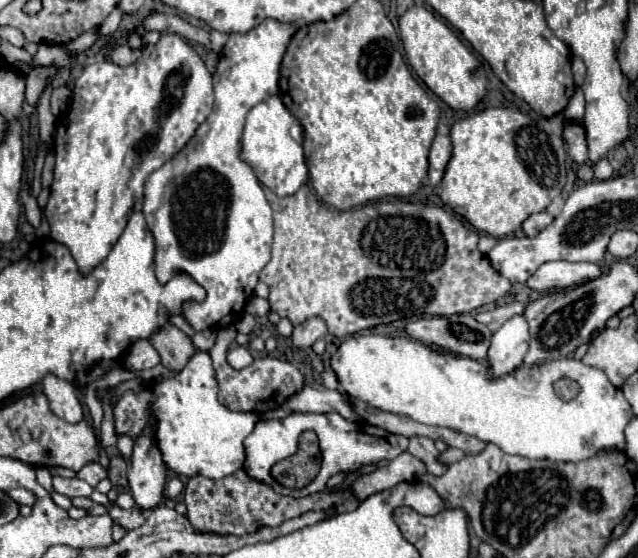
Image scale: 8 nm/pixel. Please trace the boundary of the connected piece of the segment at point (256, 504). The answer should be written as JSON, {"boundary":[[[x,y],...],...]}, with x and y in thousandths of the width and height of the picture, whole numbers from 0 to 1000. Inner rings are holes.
{"boundary":[[[382,841],[351,855],[351,858],[326,858],[317,851],[307,851],[295,862],[288,880],[288,901],[295,909],[295,930],[304,944],[304,952],[317,955],[339,955],[339,959],[386,959],[398,955],[408,944],[436,944],[451,930],[470,927],[483,916],[514,916],[524,909],[527,923],[555,916],[567,898],[558,894],[549,876],[536,880],[502,880],[483,891],[448,891],[436,887],[423,869],[401,862],[398,855],[386,851]]]}

